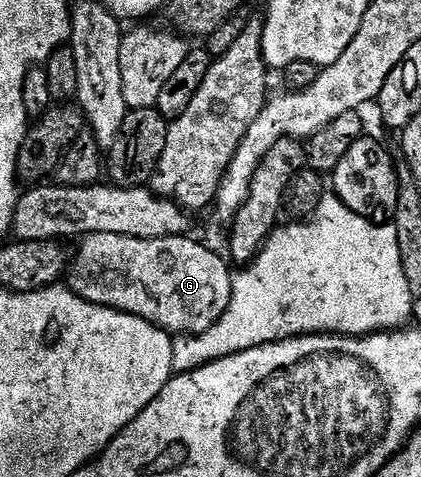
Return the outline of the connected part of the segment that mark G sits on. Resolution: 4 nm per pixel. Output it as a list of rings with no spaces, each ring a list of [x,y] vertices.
[[[94,232],[78,241],[79,249],[65,273],[66,287],[91,304],[140,316],[172,334],[195,336],[212,328],[227,309],[233,268],[213,249],[191,238],[184,234],[146,240]]]

